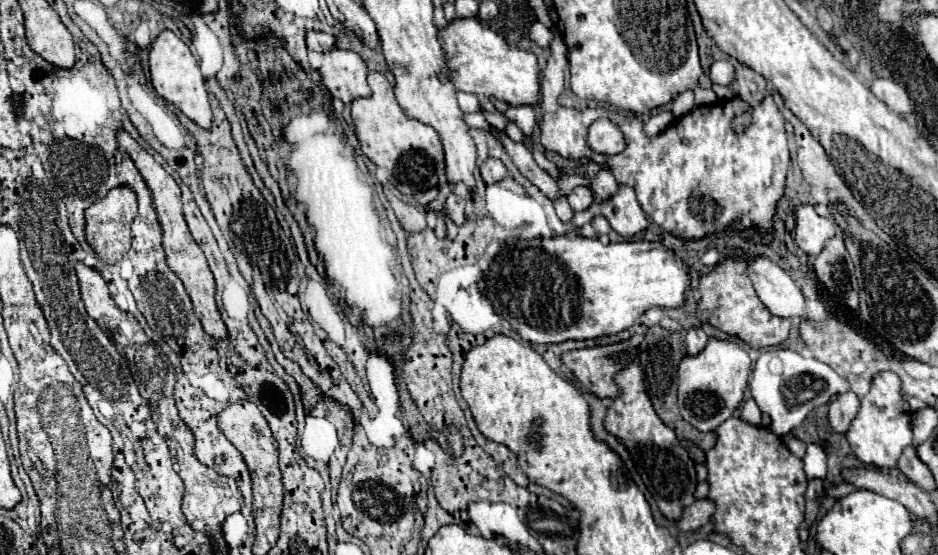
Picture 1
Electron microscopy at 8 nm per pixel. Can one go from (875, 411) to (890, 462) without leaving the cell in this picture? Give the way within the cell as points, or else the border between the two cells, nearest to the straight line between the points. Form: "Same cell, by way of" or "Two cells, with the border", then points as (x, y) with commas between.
Same cell, by way of (892, 458)

